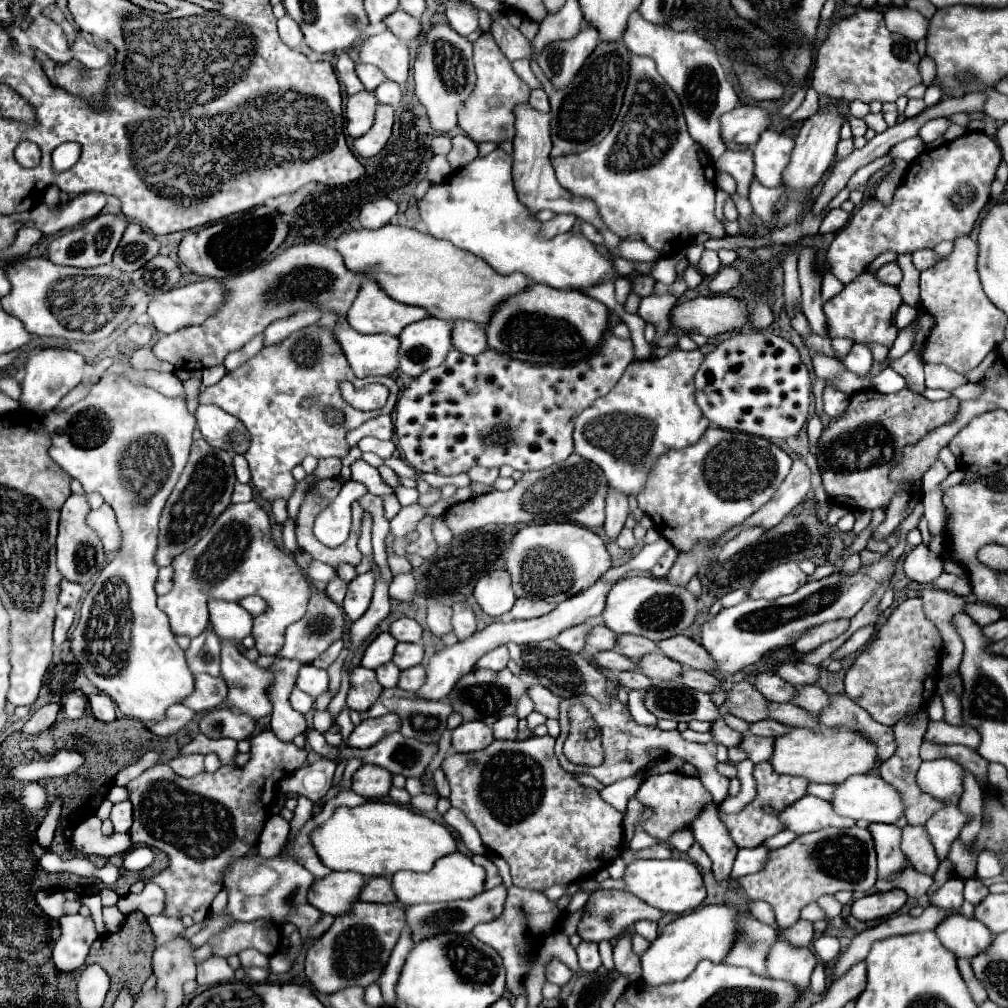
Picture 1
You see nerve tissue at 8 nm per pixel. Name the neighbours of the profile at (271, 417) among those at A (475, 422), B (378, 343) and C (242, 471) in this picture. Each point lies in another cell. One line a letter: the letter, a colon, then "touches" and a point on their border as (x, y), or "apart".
A: touches (397, 399)
B: touches (348, 363)
C: touches (248, 467)

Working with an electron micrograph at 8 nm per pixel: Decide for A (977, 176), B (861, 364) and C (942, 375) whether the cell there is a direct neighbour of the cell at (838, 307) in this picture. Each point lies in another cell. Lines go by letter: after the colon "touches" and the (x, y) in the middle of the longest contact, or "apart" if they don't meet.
A: touches (856, 277)
B: touches (860, 343)
C: apart

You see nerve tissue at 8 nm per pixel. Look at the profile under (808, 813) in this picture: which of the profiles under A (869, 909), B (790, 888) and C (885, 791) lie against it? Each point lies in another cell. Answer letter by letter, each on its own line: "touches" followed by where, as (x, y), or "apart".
A: apart
B: touches (827, 826)
C: touches (839, 814)

